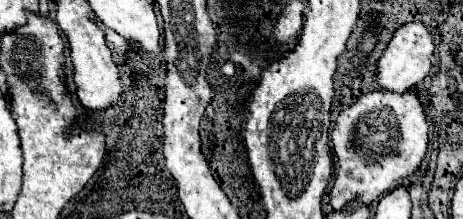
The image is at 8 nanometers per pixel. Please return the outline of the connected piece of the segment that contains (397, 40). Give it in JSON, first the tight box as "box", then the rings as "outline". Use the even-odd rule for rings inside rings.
{"box":[378,21,434,93],"outline":[[[412,21],[408,25],[402,25],[392,35],[392,41],[388,43],[384,55],[378,63],[378,83],[382,89],[404,93],[416,83],[420,83],[432,67],[432,55],[434,55],[434,39],[426,25],[422,21]]]}

